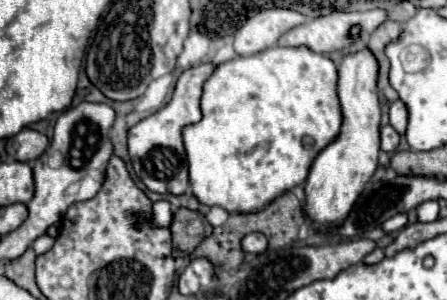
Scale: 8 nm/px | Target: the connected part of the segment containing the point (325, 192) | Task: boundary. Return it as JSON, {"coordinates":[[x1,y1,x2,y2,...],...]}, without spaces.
{"coordinates":[[368,46,360,48,358,52,344,54,338,64,338,96,342,106,342,130,334,144,326,146,314,160,310,174,306,178,306,206,304,212,312,218,314,228,322,228,322,224,340,224,342,216,350,212,354,200,360,196,364,184,378,168,378,154,380,154,380,102,378,102,378,60]]}

